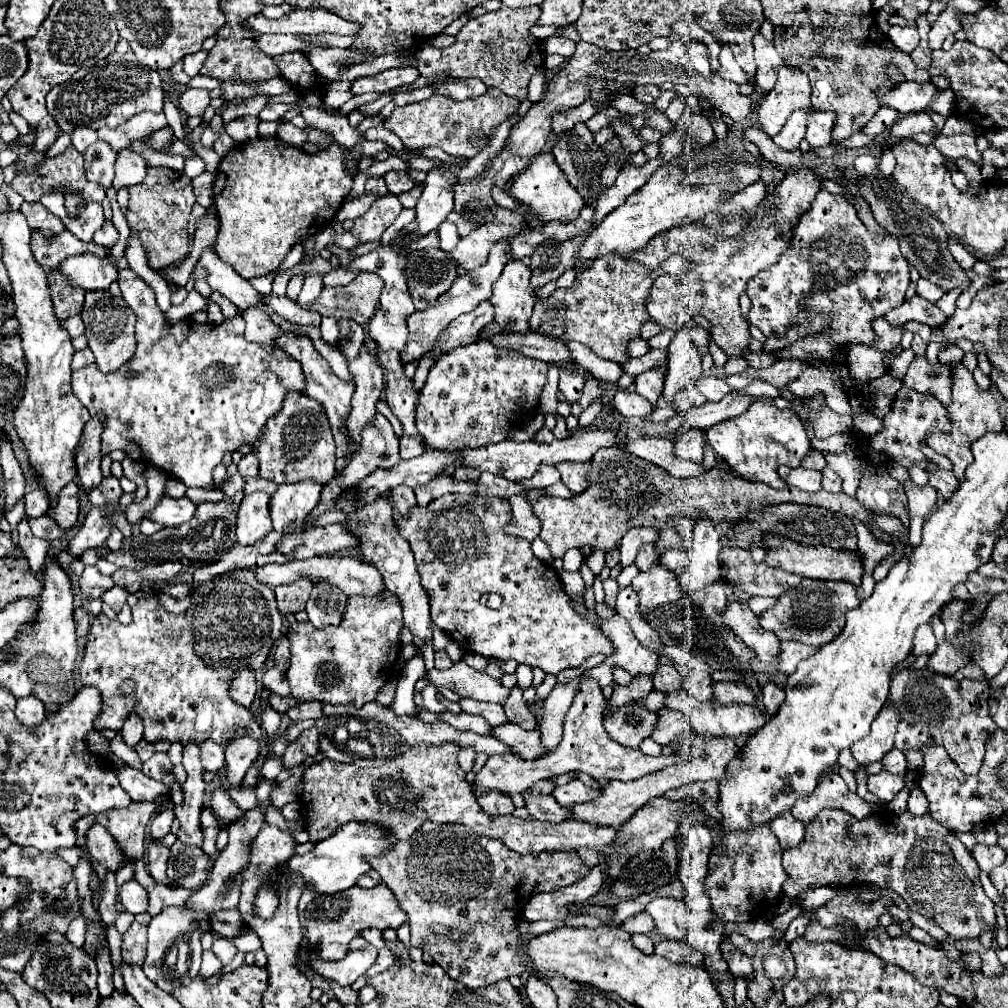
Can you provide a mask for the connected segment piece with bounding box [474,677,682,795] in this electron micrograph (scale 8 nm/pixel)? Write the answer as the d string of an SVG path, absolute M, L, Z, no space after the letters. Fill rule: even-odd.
M590 677L580 679L580 687L576 689L574 701L564 717L564 737L562 737L560 745L550 755L544 755L536 761L524 761L520 757L516 759L510 755L504 755L504 757L494 755L480 769L480 773L474 779L474 785L482 791L498 789L506 795L514 795L514 793L526 791L540 779L548 779L552 775L562 775L562 773L570 773L570 771L582 771L582 773L592 775L594 779L632 781L632 779L644 777L648 773L654 773L666 765L682 761L680 755L678 757L676 755L650 757L638 749L628 749L628 747L612 741L612 737L608 737L608 733L602 725L602 713L606 707L608 707L608 699L604 699L598 681L590 679Z

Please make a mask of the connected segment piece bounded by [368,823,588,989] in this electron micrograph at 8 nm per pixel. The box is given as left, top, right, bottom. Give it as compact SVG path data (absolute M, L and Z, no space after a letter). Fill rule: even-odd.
M424 823L408 841L398 841L386 857L374 857L368 861L380 873L382 881L392 889L400 903L400 909L408 913L408 923L412 929L410 943L418 947L422 941L426 941L426 951L430 953L434 963L440 965L452 979L464 983L470 989L520 975L526 969L526 961L520 953L522 943L514 921L516 917L522 917L522 907L530 901L532 895L572 885L588 873L588 867L580 861L576 849L546 851L540 855L524 857L508 849L500 839L482 837L478 833L472 833L472 829L468 827L454 823ZM434 925L450 927L450 931L458 929L462 935L460 945L450 943L450 933L432 933Z

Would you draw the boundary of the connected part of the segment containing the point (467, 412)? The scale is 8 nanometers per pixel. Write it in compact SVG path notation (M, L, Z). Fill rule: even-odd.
M474 341L470 345L452 349L434 363L420 391L416 425L420 435L424 437L424 445L440 451L460 451L506 441L508 433L516 429L516 423L528 421L536 415L540 393L548 381L546 373L548 365L544 361L512 353L510 349L496 349L490 341Z

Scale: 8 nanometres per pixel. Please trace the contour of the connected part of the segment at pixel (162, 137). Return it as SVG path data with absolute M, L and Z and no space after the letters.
M162 129L162 131L156 131L146 143L154 149L164 149L172 139L172 129Z

